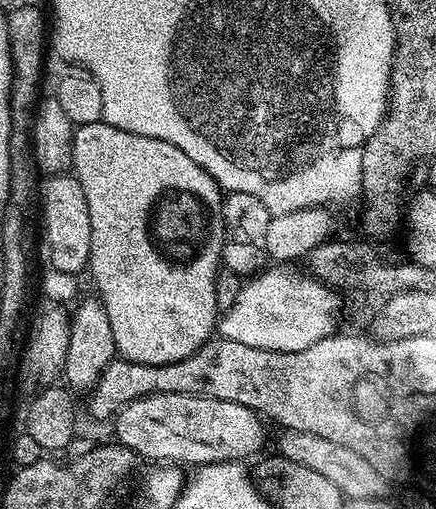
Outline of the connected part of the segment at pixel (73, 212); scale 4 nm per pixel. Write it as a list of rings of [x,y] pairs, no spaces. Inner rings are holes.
[[[70,173],[50,175],[43,186],[43,246],[47,249],[47,266],[57,272],[76,276],[88,269],[91,261],[91,225],[85,188]]]

